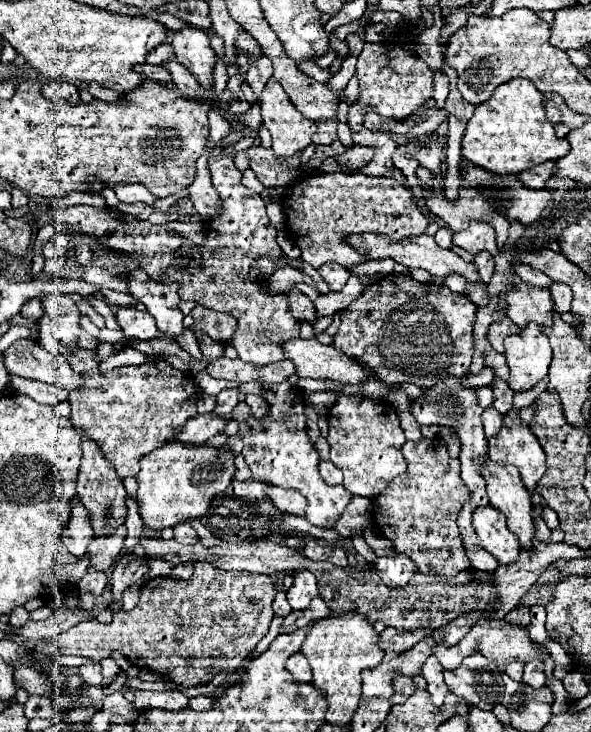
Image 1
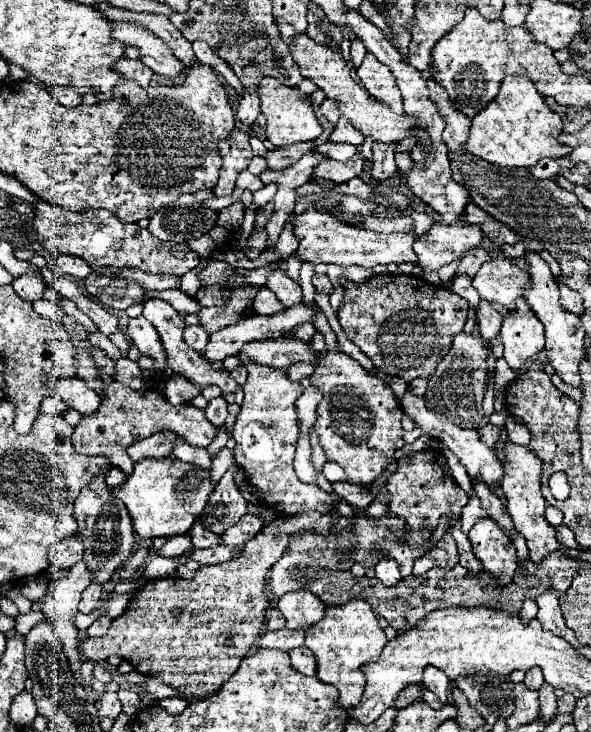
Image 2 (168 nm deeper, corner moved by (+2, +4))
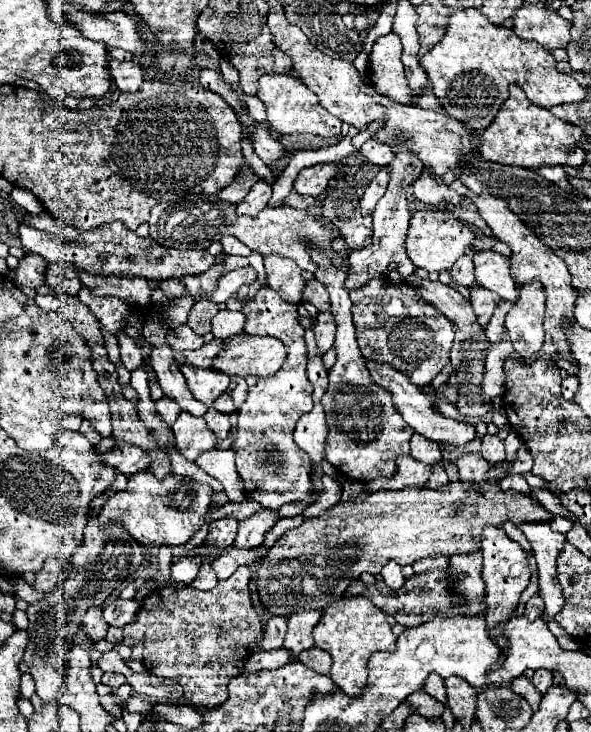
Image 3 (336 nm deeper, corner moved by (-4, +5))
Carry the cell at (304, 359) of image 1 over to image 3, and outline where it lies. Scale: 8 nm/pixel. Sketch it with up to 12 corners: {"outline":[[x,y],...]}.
{"outline":[[277,338],[225,340],[211,370],[273,376],[285,362]]}

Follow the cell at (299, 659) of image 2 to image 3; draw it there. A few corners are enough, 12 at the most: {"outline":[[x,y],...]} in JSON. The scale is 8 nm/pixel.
{"outline":[[309,648],[301,652],[299,662],[319,674],[329,674],[331,656]]}

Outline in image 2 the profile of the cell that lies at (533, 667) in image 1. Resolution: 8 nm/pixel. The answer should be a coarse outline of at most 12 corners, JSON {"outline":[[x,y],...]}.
{"outline":[[531,667],[525,673],[529,689],[539,689],[545,683],[541,669]]}

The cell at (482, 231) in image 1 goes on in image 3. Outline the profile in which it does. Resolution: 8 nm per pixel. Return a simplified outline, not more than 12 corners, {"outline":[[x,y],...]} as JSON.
{"outline":[[445,212],[413,214],[405,250],[417,268],[449,270],[475,232]]}

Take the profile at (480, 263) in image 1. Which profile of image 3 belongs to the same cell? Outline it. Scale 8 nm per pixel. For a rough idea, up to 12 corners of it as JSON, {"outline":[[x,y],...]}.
{"outline":[[465,252],[451,268],[451,276],[473,286],[473,252]]}

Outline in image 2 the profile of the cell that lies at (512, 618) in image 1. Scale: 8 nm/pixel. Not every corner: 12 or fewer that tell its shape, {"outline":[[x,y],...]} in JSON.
{"outline":[[525,600],[519,613],[521,621],[536,618],[535,600]]}

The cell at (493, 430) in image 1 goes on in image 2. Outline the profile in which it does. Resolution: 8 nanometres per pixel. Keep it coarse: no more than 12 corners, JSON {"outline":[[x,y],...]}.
{"outline":[[487,423],[479,429],[481,441],[487,447],[495,447],[499,439],[497,425]]}

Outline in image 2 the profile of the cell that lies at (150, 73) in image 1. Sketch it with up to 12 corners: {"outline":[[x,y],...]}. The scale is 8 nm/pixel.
{"outline":[[119,59],[113,65],[125,79],[147,87],[151,69],[137,59]]}

